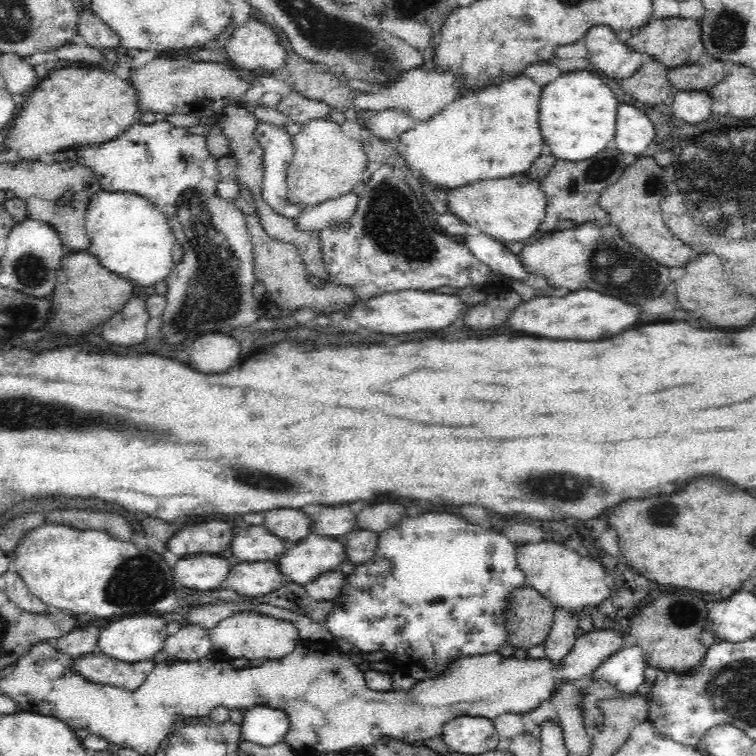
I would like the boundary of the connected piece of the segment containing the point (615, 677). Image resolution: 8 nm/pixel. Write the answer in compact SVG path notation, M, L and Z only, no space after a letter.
M638 645L620 647L592 674L593 679L605 679L622 693L632 693L644 682L647 666L642 649Z

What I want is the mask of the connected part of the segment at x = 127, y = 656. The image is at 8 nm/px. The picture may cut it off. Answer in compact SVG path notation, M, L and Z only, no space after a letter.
M159 615L124 618L102 626L97 650L122 662L142 662L154 658L164 648L167 623Z

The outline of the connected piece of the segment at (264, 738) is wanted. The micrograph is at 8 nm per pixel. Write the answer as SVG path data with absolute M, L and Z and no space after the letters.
M256 703L243 711L240 727L244 740L268 748L287 741L290 722L283 710Z

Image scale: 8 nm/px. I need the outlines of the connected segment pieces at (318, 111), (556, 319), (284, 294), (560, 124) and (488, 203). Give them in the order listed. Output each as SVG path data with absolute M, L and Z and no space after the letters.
M296 91L288 93L280 99L277 109L283 113L286 120L299 125L309 120L327 119L332 109L324 102L310 100Z
M576 290L562 298L537 294L528 301L522 301L510 312L504 328L554 340L604 340L630 328L636 318L638 310L618 298L598 294L594 290Z
M239 183L241 191L234 199L235 208L242 212L246 219L248 235L250 235L250 244L252 248L252 257L254 257L254 274L257 280L262 282L267 290L266 301L273 302L283 311L292 312L301 308L312 309L321 315L328 315L331 312L345 310L348 306L355 302L355 293L350 288L340 287L330 284L330 281L321 287L310 284L306 276L303 260L299 255L299 251L294 244L278 242L274 240L260 225L256 205L252 200L252 194L246 186Z
M566 70L554 82L541 88L540 129L551 155L560 160L580 162L598 154L615 139L619 103L612 90L588 70Z
M526 174L512 176L510 178L496 178L494 180L478 180L467 183L450 190L447 194L449 211L461 218L468 225L476 226L480 232L499 240L500 242L520 242L537 232L537 228L545 219L547 200L542 192L540 181L528 178Z

